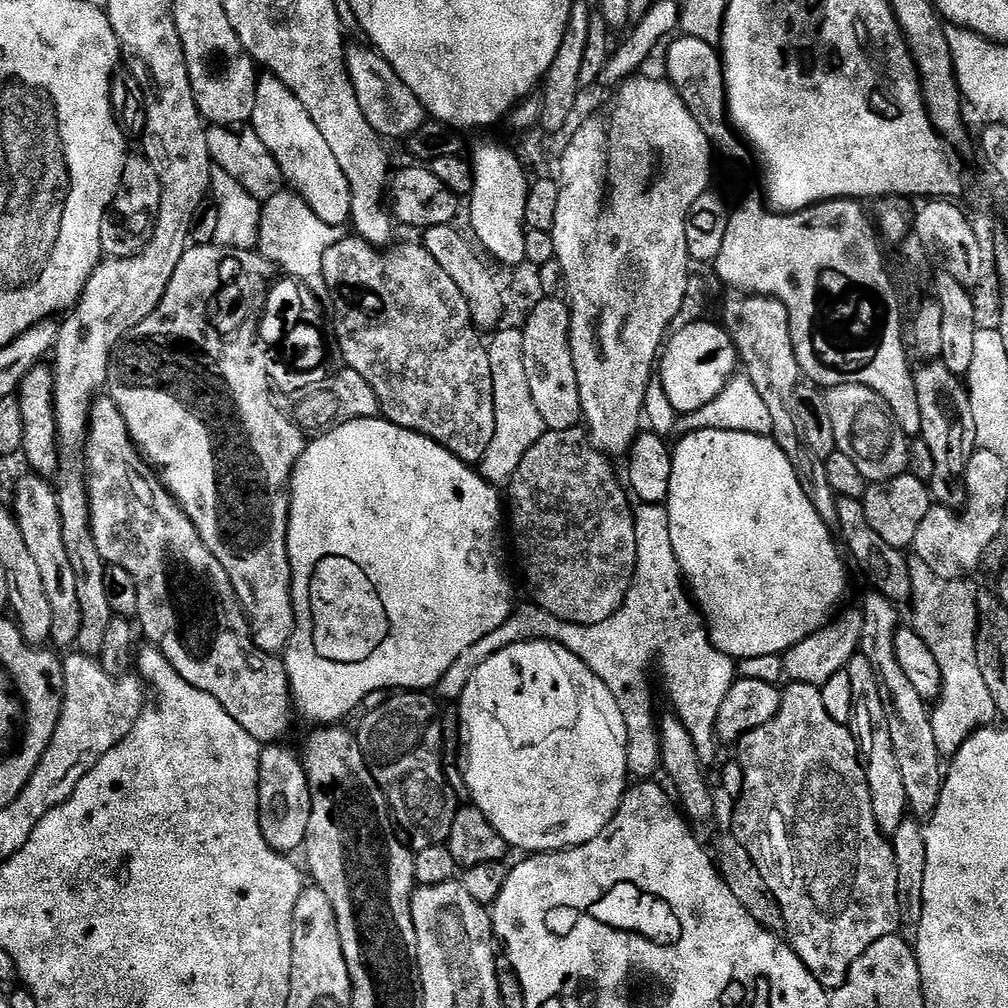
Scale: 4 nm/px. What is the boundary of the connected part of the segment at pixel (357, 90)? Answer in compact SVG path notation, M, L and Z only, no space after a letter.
M349 47L346 52L348 65L348 77L354 88L354 94L358 98L358 106L362 106L362 114L366 122L382 138L388 136L401 136L407 138L423 128L426 123L426 109L422 102L398 78L398 74L387 64L383 56L371 47Z

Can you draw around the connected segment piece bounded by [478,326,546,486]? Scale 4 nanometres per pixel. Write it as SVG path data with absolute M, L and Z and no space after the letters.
M501 327L491 333L492 341L486 347L490 358L490 374L494 390L494 438L490 441L490 450L481 458L478 471L484 479L497 486L507 485L514 478L526 450L538 442L545 434L542 414L534 406L534 397L530 394L530 381L526 378L526 358L524 357L524 334L519 327Z

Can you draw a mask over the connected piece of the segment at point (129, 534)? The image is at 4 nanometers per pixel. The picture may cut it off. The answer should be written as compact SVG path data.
M111 398L97 399L92 406L86 445L86 475L92 507L92 533L94 542L98 542L98 554L102 554L105 565L122 566L122 570L134 578L138 590L136 616L141 630L148 635L147 643L155 645L190 686L216 698L246 734L261 742L283 741L294 721L292 688L288 685L288 671L284 669L283 659L264 652L253 642L248 617L236 599L222 562L214 558L206 542L202 542L194 522L190 522L180 503L164 487L163 479L132 443L126 422Z

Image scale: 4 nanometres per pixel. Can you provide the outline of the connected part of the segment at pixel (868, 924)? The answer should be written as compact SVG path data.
M789 683L783 689L780 698L780 709L778 714L766 726L758 726L758 730L750 730L738 742L738 759L744 771L744 789L735 801L736 813L732 816L731 835L750 854L754 866L758 866L758 874L766 882L768 892L776 901L784 915L784 928L787 943L796 951L800 961L812 971L814 978L822 987L835 990L846 982L850 966L878 942L878 938L895 936L901 931L902 917L900 914L900 903L898 902L898 866L894 862L894 850L892 841L879 828L875 820L874 806L870 802L870 786L864 773L864 766L860 759L860 746L854 735L853 729L846 724L834 722L830 714L826 714L826 706L822 706L822 694L820 688L815 684Z

